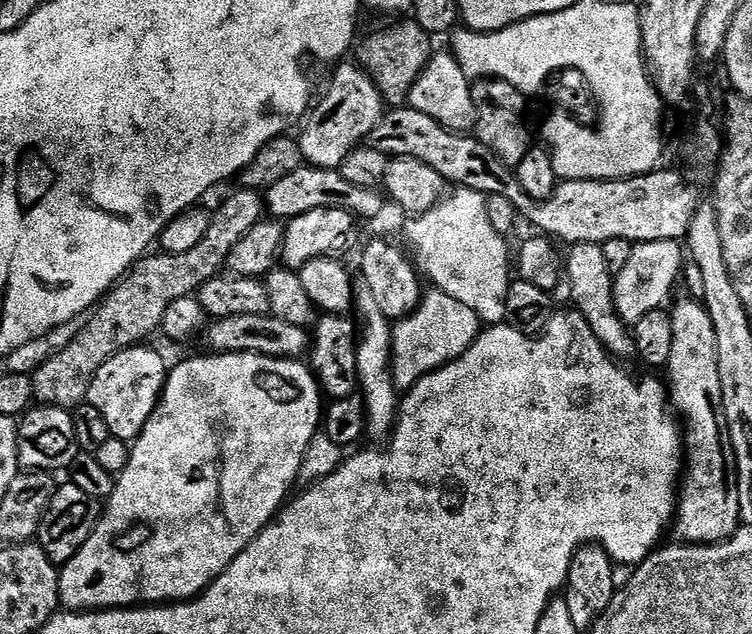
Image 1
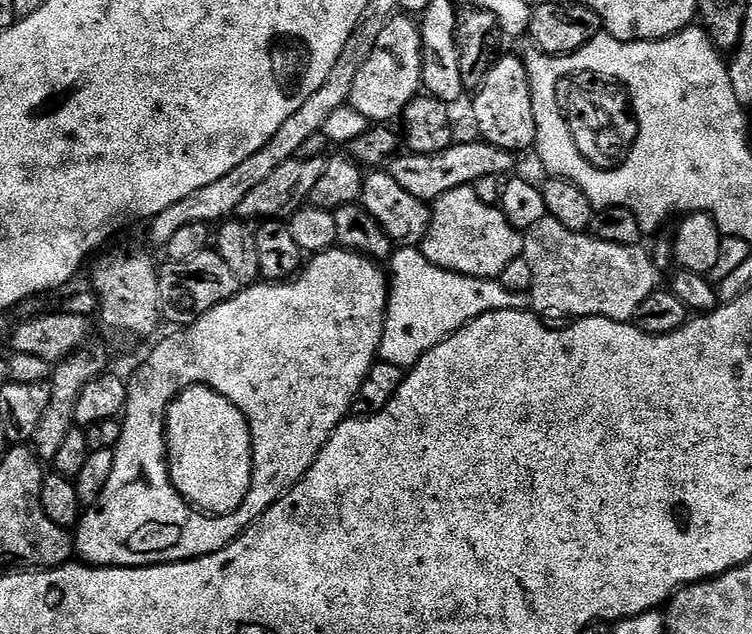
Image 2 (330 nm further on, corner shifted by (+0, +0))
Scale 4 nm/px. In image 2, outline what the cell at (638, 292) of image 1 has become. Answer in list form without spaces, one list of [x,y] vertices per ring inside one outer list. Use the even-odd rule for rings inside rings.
[[[544,216],[542,222],[538,222],[538,226],[527,229],[524,235],[524,253],[522,259],[530,266],[530,271],[534,274],[534,282],[532,283],[532,291],[530,293],[531,311],[539,314],[541,317],[548,318],[553,312],[556,316],[572,316],[568,318],[583,318],[585,316],[601,316],[602,318],[610,318],[611,320],[623,320],[625,322],[635,321],[638,314],[638,306],[642,306],[642,302],[646,302],[646,298],[650,298],[652,292],[657,291],[656,271],[658,265],[654,259],[653,253],[644,249],[644,246],[635,248],[627,248],[626,246],[614,246],[610,242],[602,242],[595,240],[583,232],[571,232],[566,230],[566,226],[562,226],[562,222],[558,222],[553,216]]]

